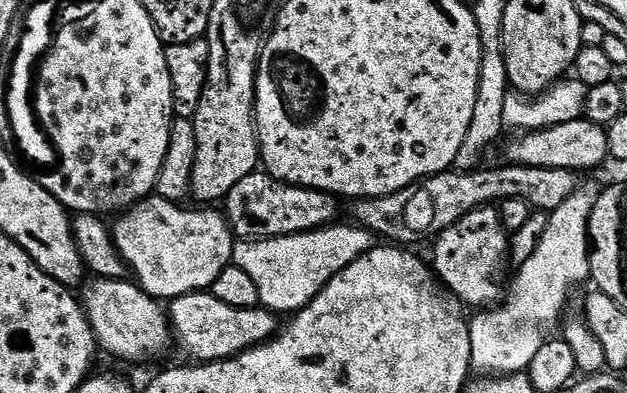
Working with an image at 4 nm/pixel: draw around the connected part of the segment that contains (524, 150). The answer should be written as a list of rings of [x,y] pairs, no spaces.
[[[586,119],[566,121],[546,129],[527,131],[520,141],[515,141],[507,149],[508,162],[525,167],[542,169],[595,169],[603,160],[608,160],[611,151],[611,138],[608,130],[597,123]]]

